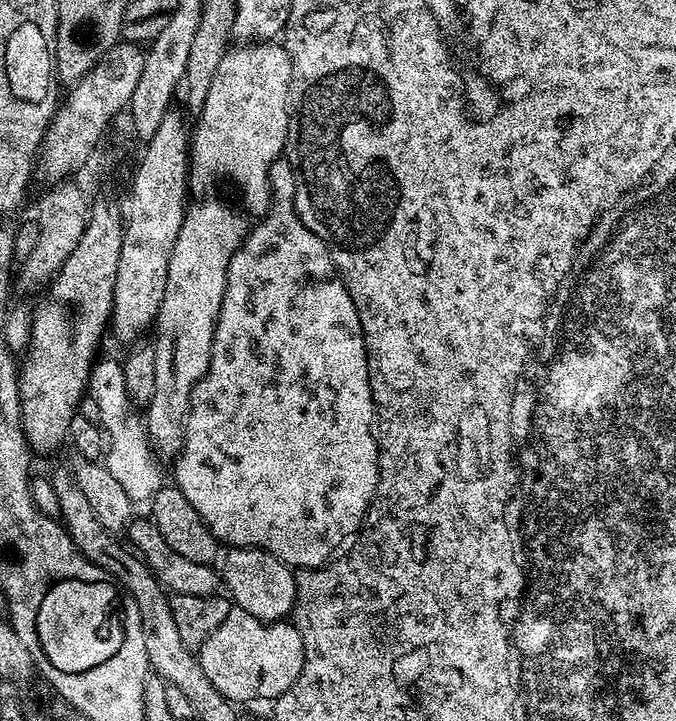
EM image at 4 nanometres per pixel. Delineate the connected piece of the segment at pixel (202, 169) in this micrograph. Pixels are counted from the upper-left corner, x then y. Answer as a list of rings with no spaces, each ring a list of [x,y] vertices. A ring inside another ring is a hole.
[[[264,42],[253,52],[244,52],[239,56],[235,50],[229,51],[222,58],[222,62],[218,66],[218,70],[214,74],[214,82],[210,82],[210,94],[206,94],[206,106],[202,110],[202,114],[195,121],[196,133],[193,131],[190,136],[190,167],[188,170],[187,195],[190,197],[190,203],[187,205],[184,213],[184,221],[182,222],[181,232],[178,234],[176,243],[174,243],[173,256],[170,258],[169,273],[166,277],[166,292],[162,298],[162,304],[157,310],[157,316],[154,323],[154,345],[156,353],[154,354],[155,363],[155,387],[153,397],[146,404],[148,410],[148,420],[146,416],[146,427],[148,430],[148,438],[152,441],[153,449],[157,457],[169,458],[175,457],[184,449],[184,431],[188,425],[188,411],[192,405],[192,391],[198,382],[208,373],[210,360],[212,358],[212,343],[214,342],[214,330],[216,329],[216,319],[220,313],[224,291],[228,285],[228,267],[234,258],[234,254],[243,244],[248,233],[252,231],[254,225],[265,214],[268,213],[269,207],[273,201],[272,198],[272,181],[268,178],[268,171],[272,169],[275,160],[281,159],[285,155],[286,145],[290,140],[290,89],[292,87],[292,63],[288,57],[288,53],[283,47],[276,42]]]

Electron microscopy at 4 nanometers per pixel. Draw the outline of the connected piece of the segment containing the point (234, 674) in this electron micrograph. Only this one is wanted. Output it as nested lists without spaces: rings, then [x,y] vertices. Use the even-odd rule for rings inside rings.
[[[232,606],[226,620],[213,630],[198,647],[198,659],[206,678],[230,701],[275,701],[302,674],[304,638],[291,622],[265,622]]]

